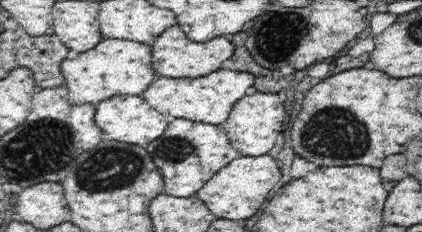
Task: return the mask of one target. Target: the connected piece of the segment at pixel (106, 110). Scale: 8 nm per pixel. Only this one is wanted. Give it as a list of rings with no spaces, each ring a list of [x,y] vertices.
[[[116,95],[105,99],[102,103],[98,103],[96,111],[96,125],[108,139],[145,147],[148,147],[154,139],[160,138],[172,120],[172,116],[158,113],[157,109],[150,107],[142,97],[136,95]]]

